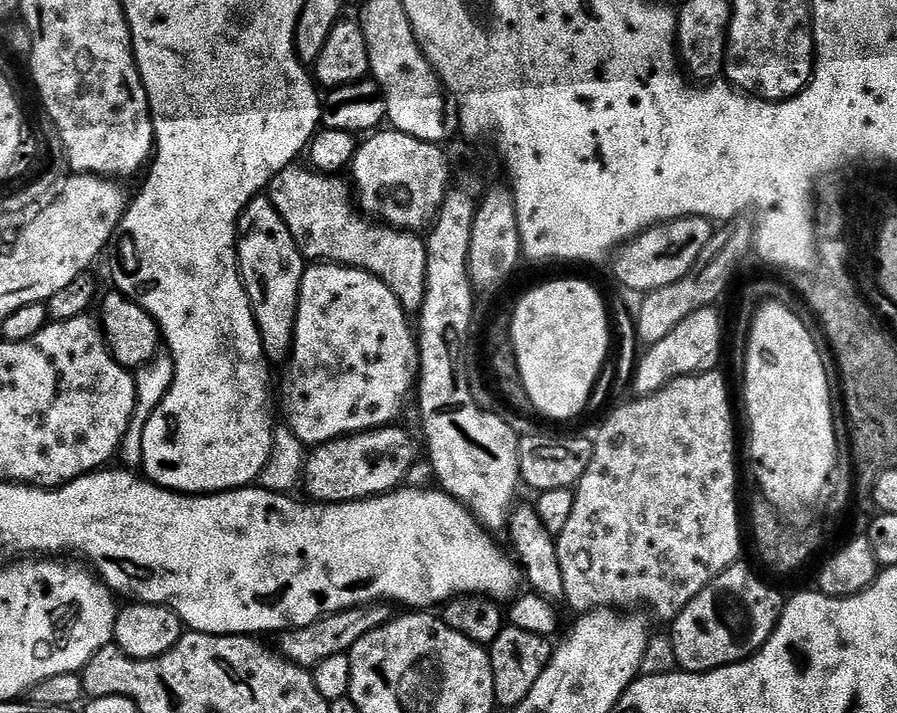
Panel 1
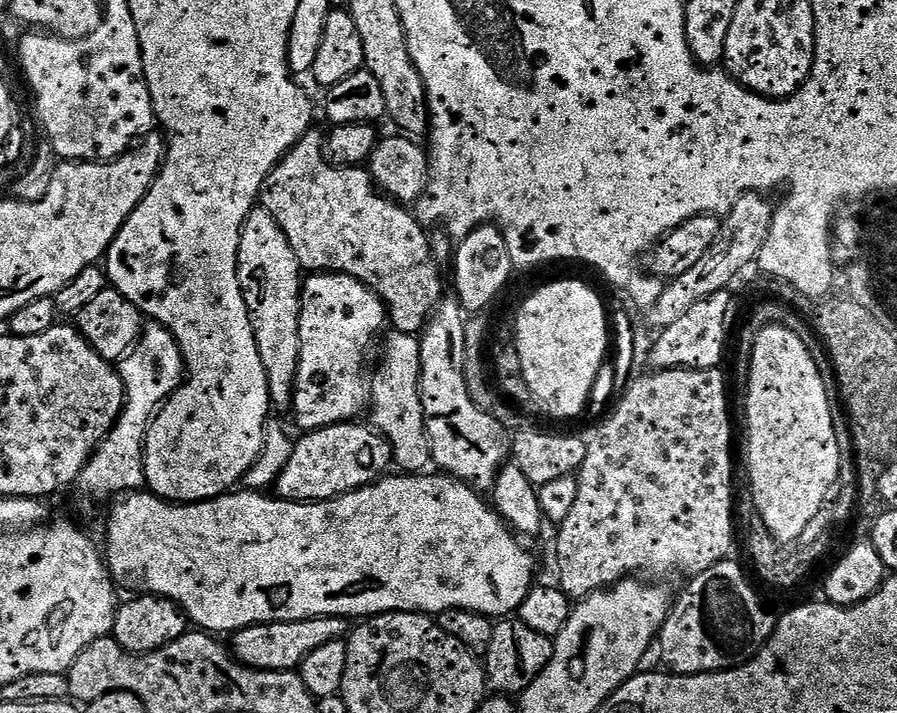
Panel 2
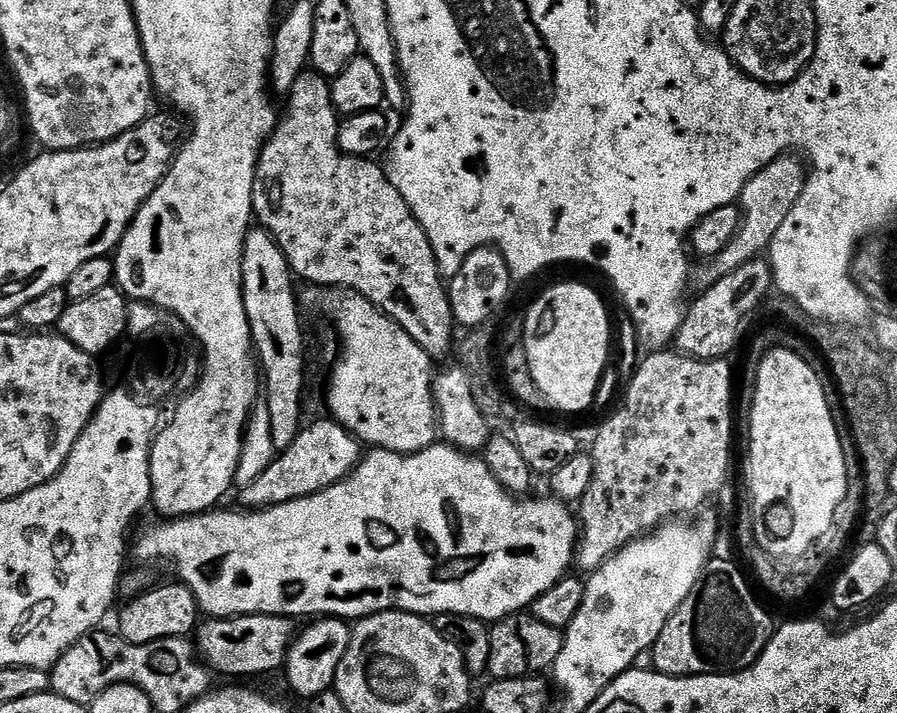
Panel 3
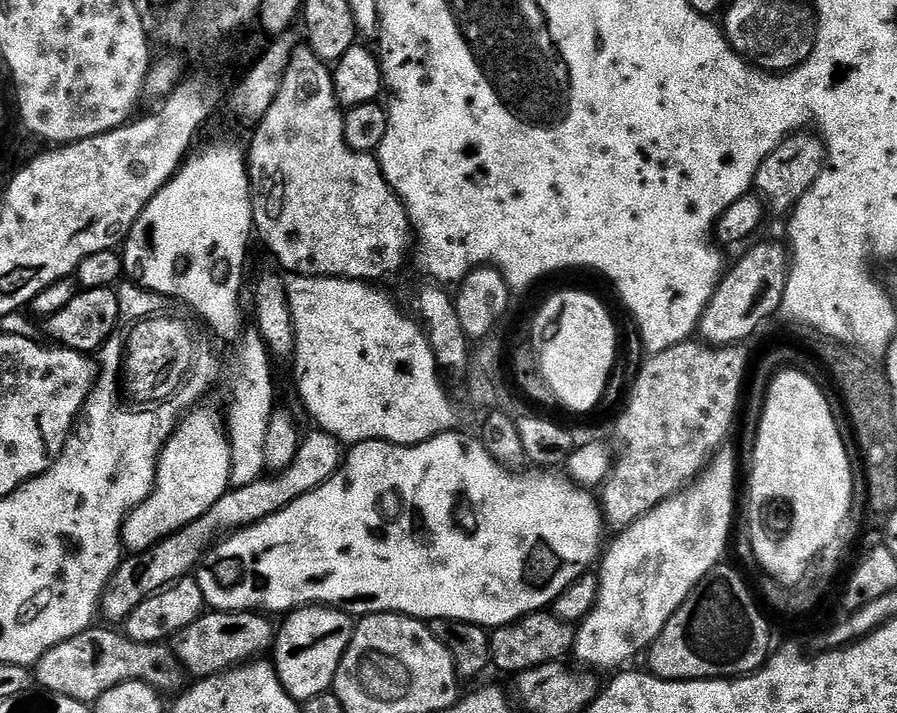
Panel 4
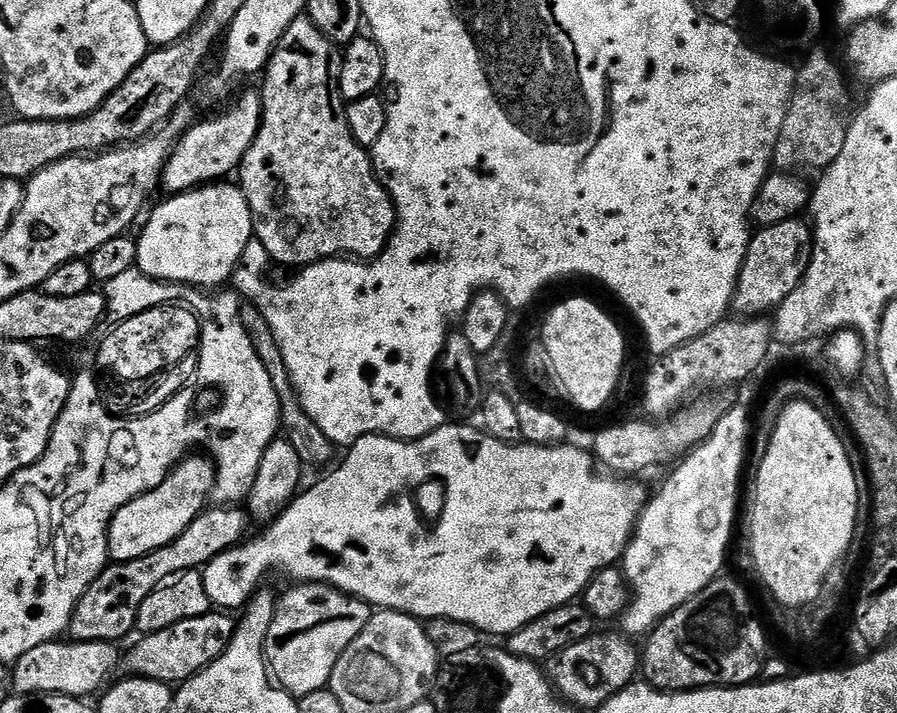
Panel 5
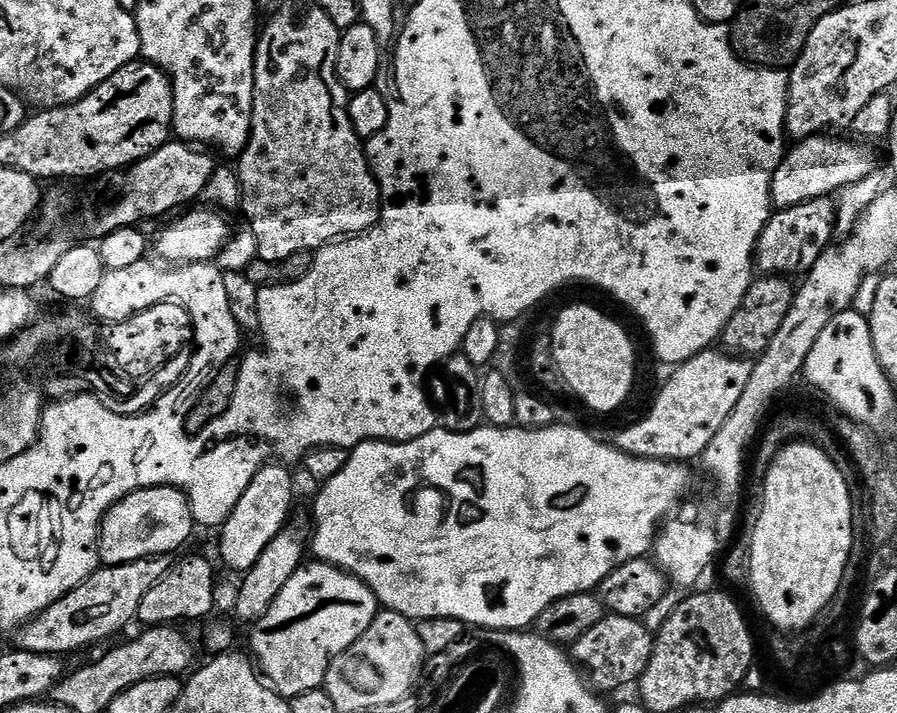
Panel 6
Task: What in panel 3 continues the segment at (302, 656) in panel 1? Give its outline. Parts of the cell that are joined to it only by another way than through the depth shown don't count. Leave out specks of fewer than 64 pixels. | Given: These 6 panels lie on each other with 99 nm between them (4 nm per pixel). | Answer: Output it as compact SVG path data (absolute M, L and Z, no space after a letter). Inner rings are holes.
M221 616L208 618L194 633L194 647L213 673L224 676L264 676L285 667L288 651L298 635L297 621L287 616Z

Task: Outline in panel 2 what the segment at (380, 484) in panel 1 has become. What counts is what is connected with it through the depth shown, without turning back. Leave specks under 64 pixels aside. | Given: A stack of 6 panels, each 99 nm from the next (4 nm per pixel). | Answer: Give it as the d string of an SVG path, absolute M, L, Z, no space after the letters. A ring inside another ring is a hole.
M360 423L335 424L313 432L304 432L301 440L297 439L293 443L290 462L286 462L286 468L276 479L275 495L282 500L293 500L296 504L317 504L319 500L334 500L337 496L365 488L367 484L374 484L381 479L394 464L392 445L367 423Z

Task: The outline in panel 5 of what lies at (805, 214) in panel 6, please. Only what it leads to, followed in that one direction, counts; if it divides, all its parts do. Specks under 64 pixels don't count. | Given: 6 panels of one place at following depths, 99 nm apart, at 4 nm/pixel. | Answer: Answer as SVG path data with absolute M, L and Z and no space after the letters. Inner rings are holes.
M797 218L769 224L761 227L759 231L757 236L755 233L749 239L748 253L742 262L742 270L736 283L736 293L732 295L731 311L744 318L760 318L779 308L780 303L786 298L790 298L790 294L794 294L794 290L804 280L808 263L812 257L812 230L807 219Z

